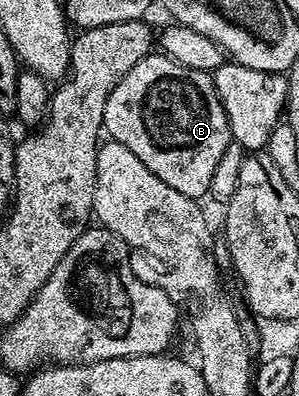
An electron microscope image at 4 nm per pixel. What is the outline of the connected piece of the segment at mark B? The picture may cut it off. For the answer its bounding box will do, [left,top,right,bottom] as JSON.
[102,51,232,199]

